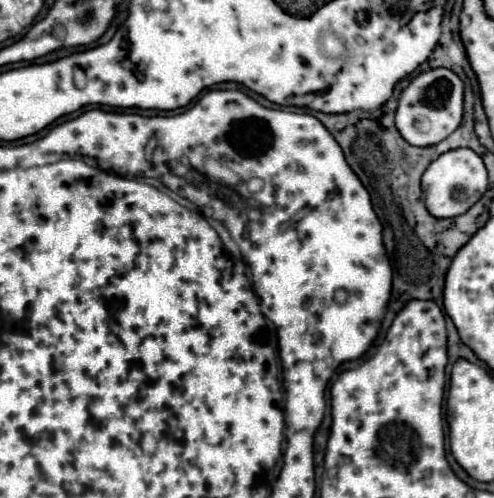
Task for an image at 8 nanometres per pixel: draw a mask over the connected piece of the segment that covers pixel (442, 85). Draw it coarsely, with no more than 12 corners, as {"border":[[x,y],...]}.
{"border":[[448,68],[400,94],[396,128],[432,146],[462,120],[464,84]]}

